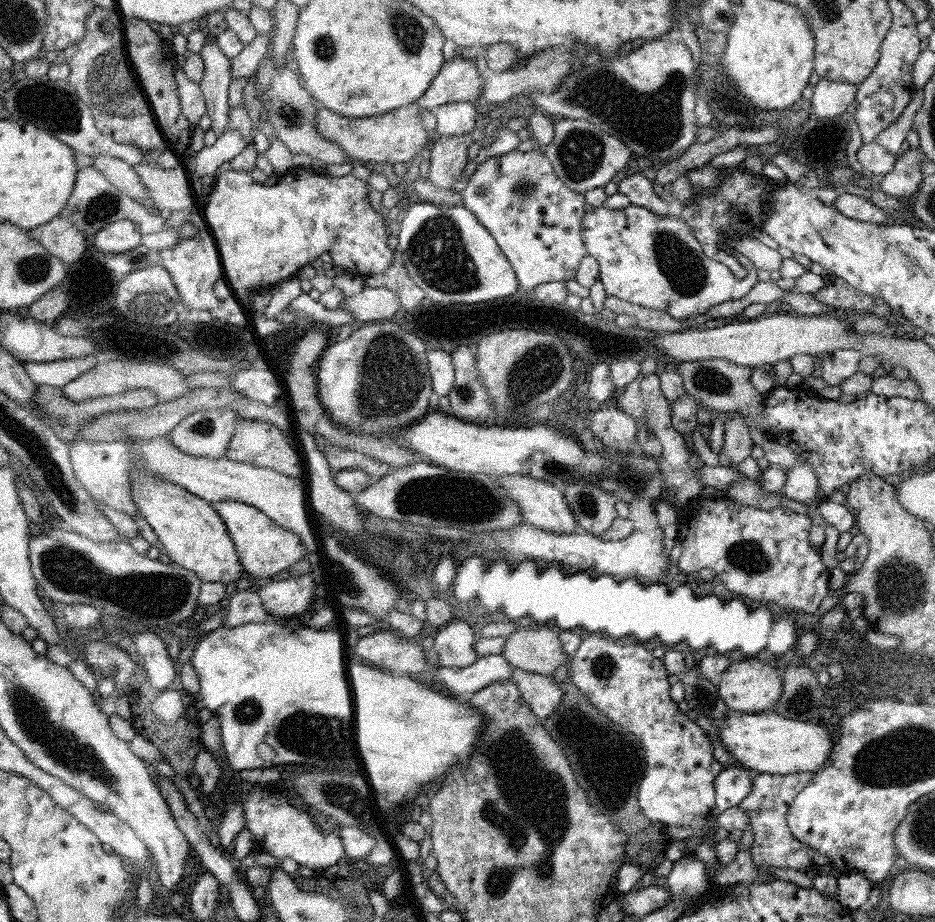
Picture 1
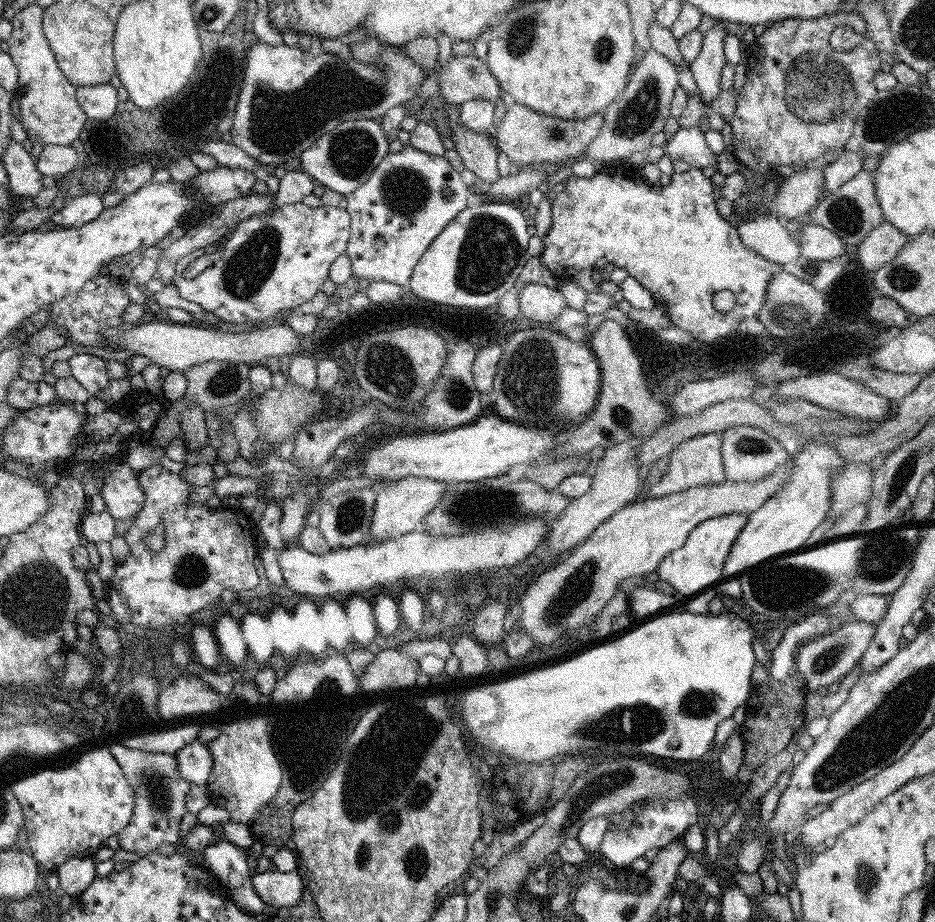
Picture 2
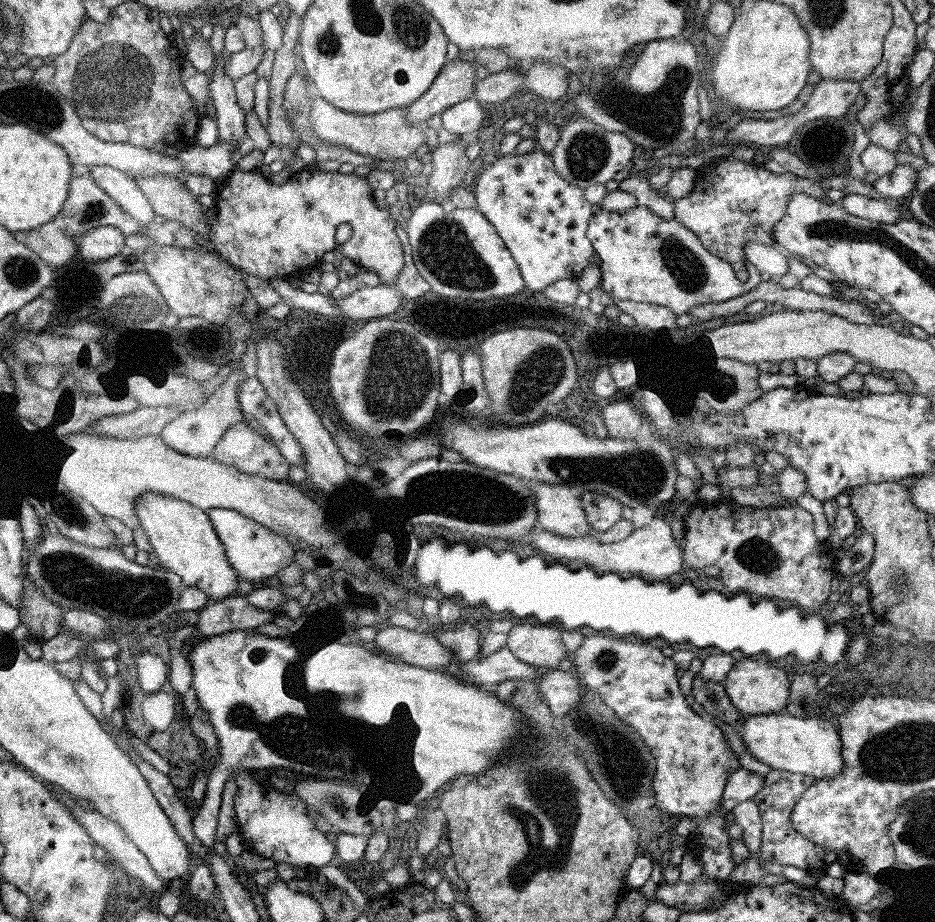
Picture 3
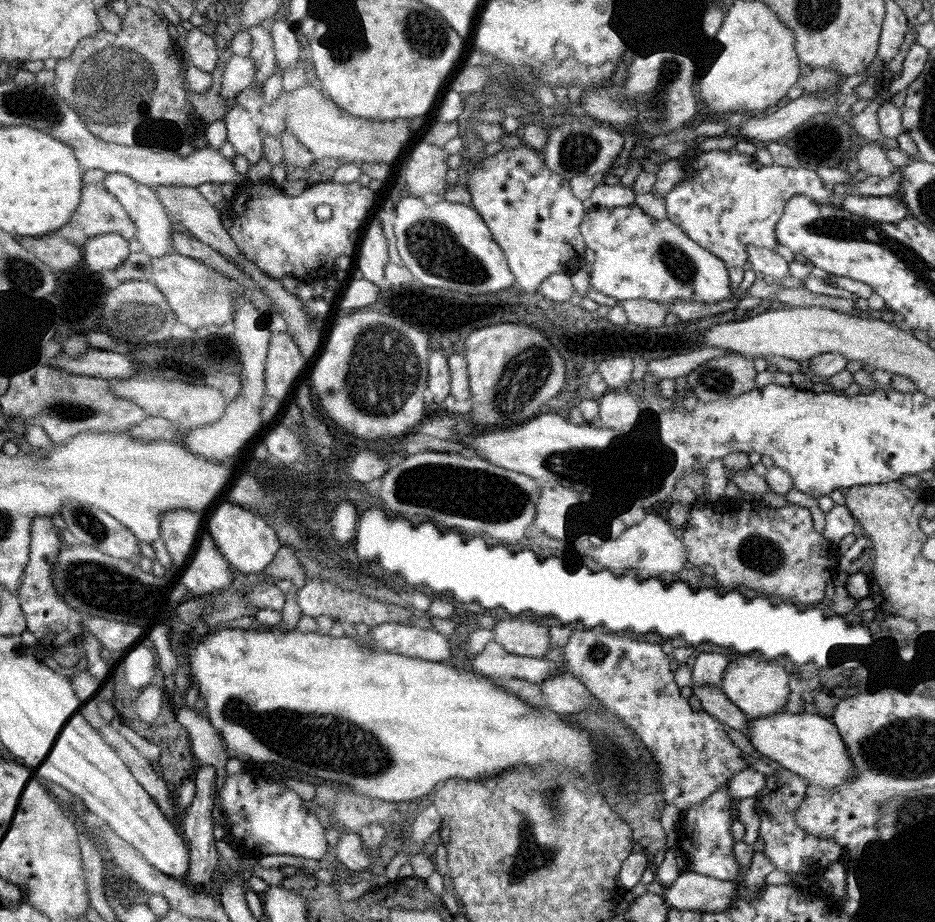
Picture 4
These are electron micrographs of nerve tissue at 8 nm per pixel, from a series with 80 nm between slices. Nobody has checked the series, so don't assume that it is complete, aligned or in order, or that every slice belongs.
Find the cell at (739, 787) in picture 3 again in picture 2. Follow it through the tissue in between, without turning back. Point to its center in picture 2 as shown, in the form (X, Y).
(194, 762)

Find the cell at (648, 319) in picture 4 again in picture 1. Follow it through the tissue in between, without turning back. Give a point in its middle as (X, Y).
(646, 318)

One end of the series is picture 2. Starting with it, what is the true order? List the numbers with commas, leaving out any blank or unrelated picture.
2, 1, 3, 4

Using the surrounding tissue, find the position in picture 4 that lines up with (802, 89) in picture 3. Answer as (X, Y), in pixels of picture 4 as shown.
(796, 86)

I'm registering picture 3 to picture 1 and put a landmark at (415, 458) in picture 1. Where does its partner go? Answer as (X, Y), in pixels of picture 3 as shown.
(426, 454)

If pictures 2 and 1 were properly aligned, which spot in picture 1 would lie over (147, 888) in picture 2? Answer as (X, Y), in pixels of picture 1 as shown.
(778, 902)

